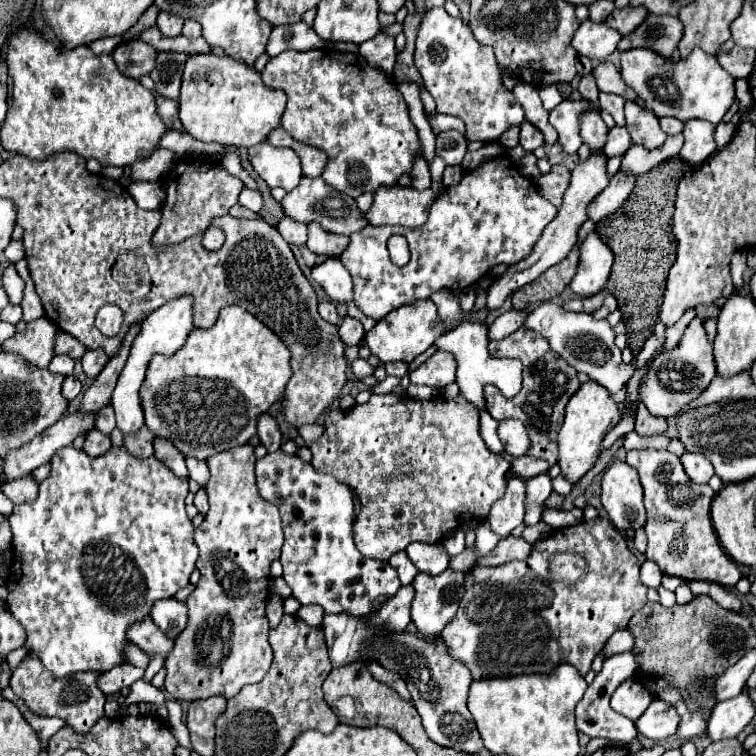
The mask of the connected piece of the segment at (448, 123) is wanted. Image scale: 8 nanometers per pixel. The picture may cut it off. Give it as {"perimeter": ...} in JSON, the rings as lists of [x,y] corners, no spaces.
{"perimeter":[[[438,113],[434,118],[428,119],[429,124],[437,136],[440,132],[455,129],[462,134],[466,134],[466,128],[464,128],[464,122],[460,122],[460,118]]]}

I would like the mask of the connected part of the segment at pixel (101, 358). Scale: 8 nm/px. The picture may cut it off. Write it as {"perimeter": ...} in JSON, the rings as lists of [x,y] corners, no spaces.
{"perimeter":[[[88,350],[88,352],[84,354],[84,358],[82,358],[82,368],[84,368],[86,376],[96,378],[96,376],[100,374],[100,370],[106,366],[108,360],[110,360],[110,358],[106,356],[104,350]]]}

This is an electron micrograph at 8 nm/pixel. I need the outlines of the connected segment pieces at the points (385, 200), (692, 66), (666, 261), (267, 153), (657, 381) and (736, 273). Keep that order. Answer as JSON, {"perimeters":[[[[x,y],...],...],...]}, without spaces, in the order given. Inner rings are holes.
{"perimeters":[[[[380,188],[374,194],[374,204],[366,212],[366,218],[372,226],[400,224],[408,228],[420,228],[428,220],[430,206],[436,194],[432,190],[418,192],[414,188]]],[[[632,48],[620,54],[620,74],[658,118],[674,116],[682,122],[698,118],[716,126],[736,100],[736,78],[718,64],[716,56],[700,48],[694,48],[686,60],[676,64],[670,58],[660,58],[656,52]]],[[[672,158],[652,168],[640,176],[640,186],[630,194],[630,198],[608,218],[596,224],[596,234],[614,252],[614,266],[608,278],[606,290],[618,300],[622,320],[628,332],[628,346],[632,348],[634,360],[640,354],[644,342],[652,336],[654,324],[660,314],[662,296],[666,290],[668,270],[676,260],[676,240],[672,234],[672,214],[676,200],[676,186],[688,166],[680,158]],[[640,310],[640,314],[632,314]]],[[[262,142],[248,148],[248,160],[270,188],[282,186],[286,192],[290,192],[302,178],[300,158],[292,148],[274,148],[272,144]]],[[[696,316],[684,330],[678,346],[664,354],[658,354],[652,360],[646,376],[642,378],[640,390],[638,390],[640,402],[648,408],[652,416],[664,416],[664,418],[674,416],[686,404],[694,402],[708,388],[714,376],[716,376],[716,364],[712,356],[712,344],[708,342],[702,318]]],[[[736,252],[730,260],[730,276],[734,280],[734,286],[740,290],[744,280],[742,280],[742,274],[746,270],[746,254],[744,252]]]]}

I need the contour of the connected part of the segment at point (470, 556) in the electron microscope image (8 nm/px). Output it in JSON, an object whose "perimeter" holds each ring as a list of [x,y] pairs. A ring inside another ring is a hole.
{"perimeter":[[[468,546],[462,554],[458,554],[458,556],[452,558],[452,566],[450,566],[450,568],[452,568],[452,570],[464,570],[464,572],[468,572],[468,570],[472,570],[474,562],[476,562],[474,548]]]}

